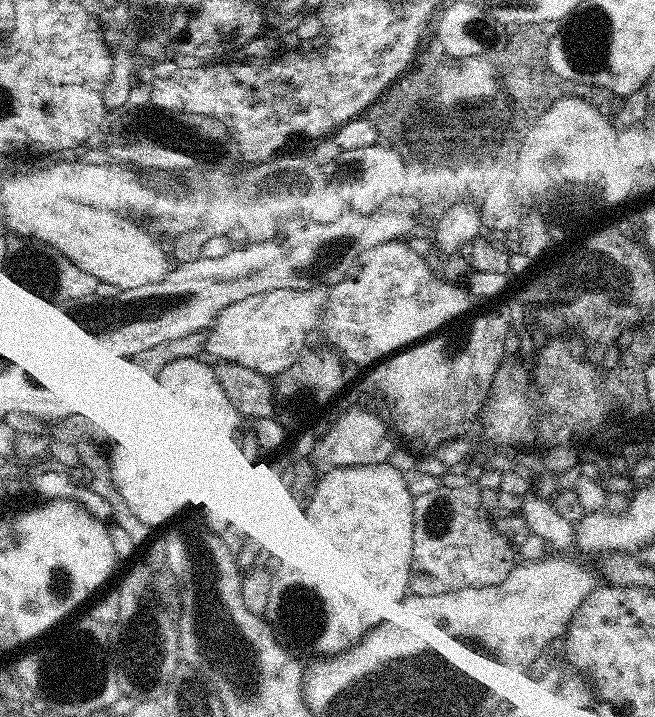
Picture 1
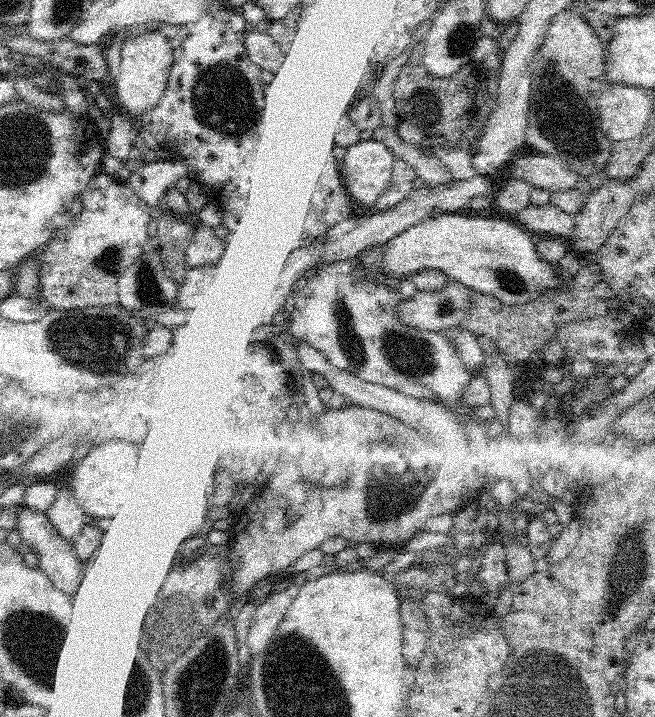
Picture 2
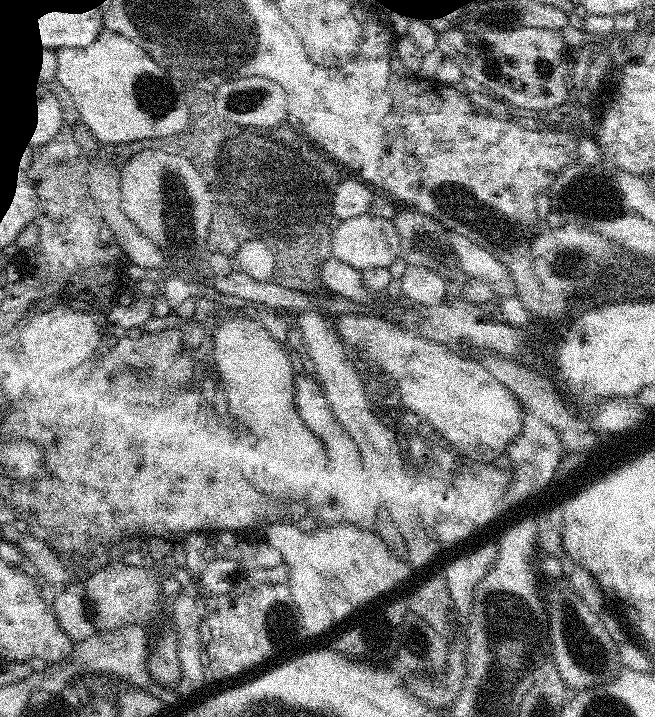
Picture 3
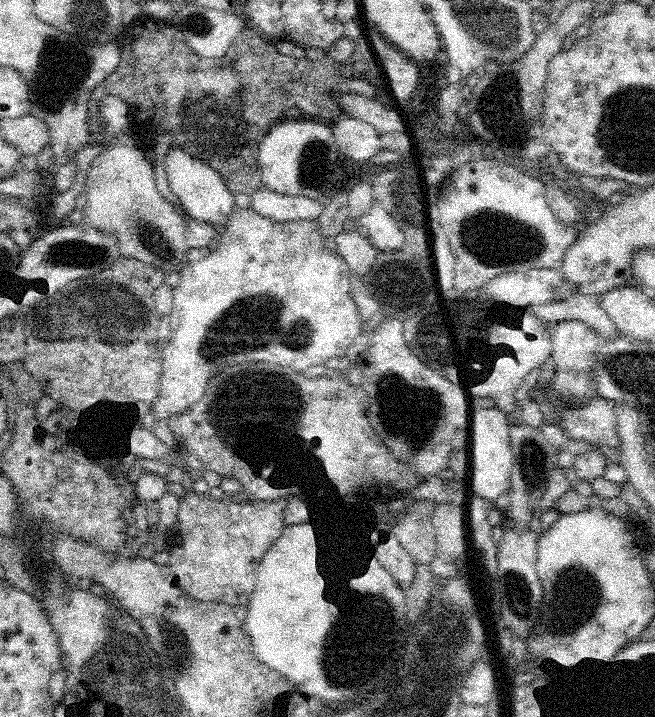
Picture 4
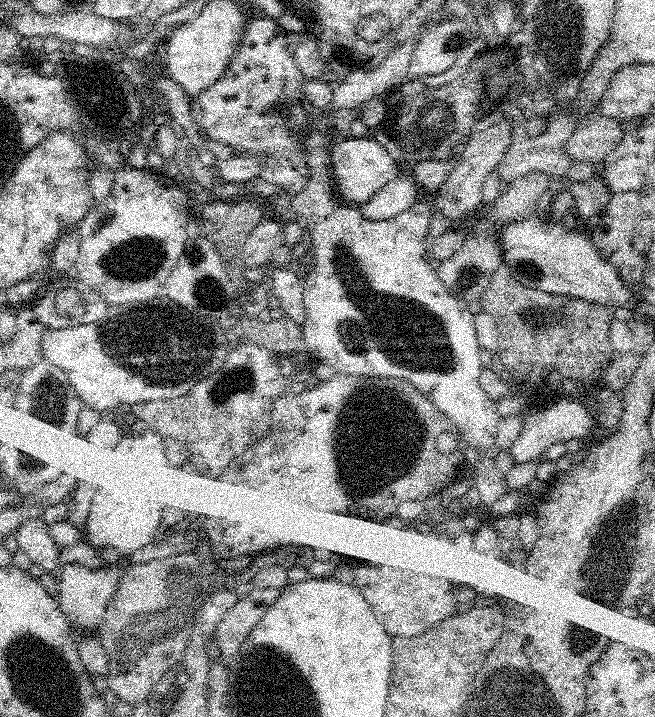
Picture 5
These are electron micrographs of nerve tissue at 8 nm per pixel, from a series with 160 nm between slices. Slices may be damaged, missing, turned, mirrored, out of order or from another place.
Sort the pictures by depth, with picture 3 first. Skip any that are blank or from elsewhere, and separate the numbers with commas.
3, 1, 4, 5, 2

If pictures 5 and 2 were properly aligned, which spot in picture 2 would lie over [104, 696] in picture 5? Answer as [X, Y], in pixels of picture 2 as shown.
[152, 674]

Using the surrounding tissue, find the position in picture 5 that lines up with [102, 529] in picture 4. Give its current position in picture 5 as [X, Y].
[539, 549]

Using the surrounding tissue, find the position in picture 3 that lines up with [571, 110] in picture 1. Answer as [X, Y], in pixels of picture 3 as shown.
[166, 171]

